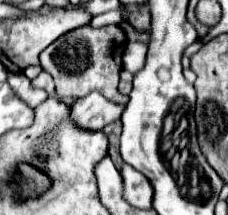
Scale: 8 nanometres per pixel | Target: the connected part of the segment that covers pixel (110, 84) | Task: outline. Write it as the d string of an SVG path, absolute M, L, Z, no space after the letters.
M89 25L73 29L59 37L53 45L49 45L39 61L43 71L47 71L55 79L59 99L81 99L91 91L99 91L109 101L127 105L127 97L119 93L119 73L121 73L121 55L125 51L127 37L117 25L107 25L101 29L93 29Z

